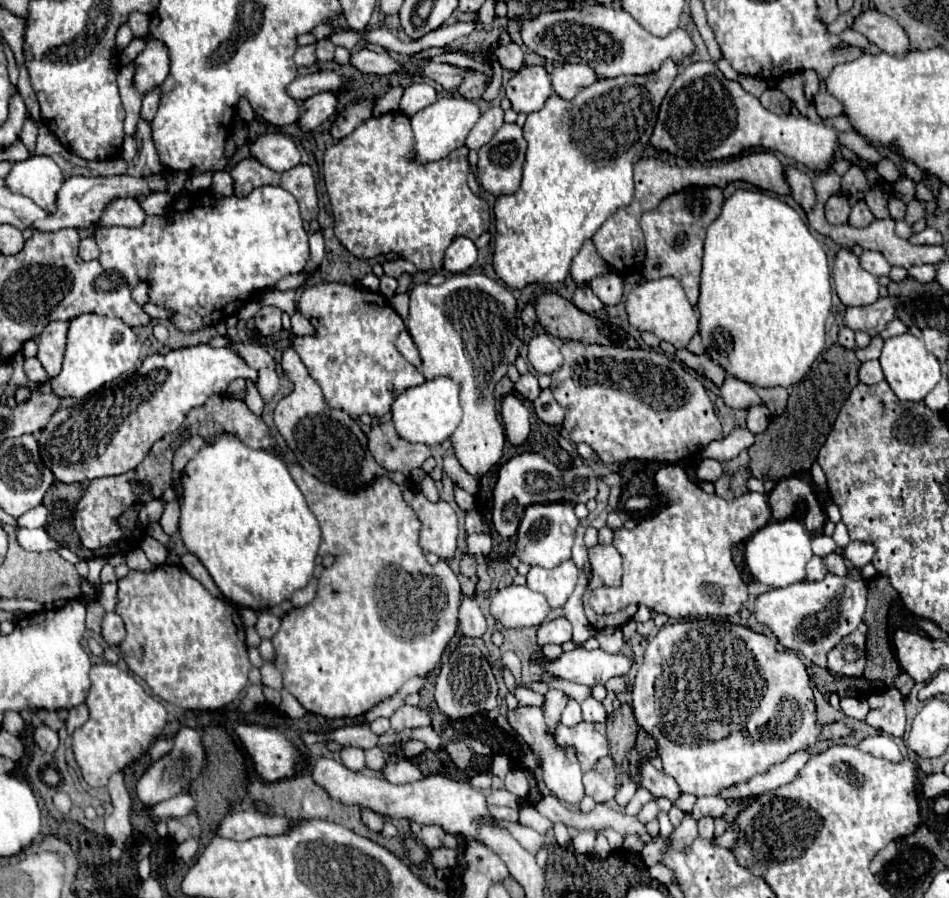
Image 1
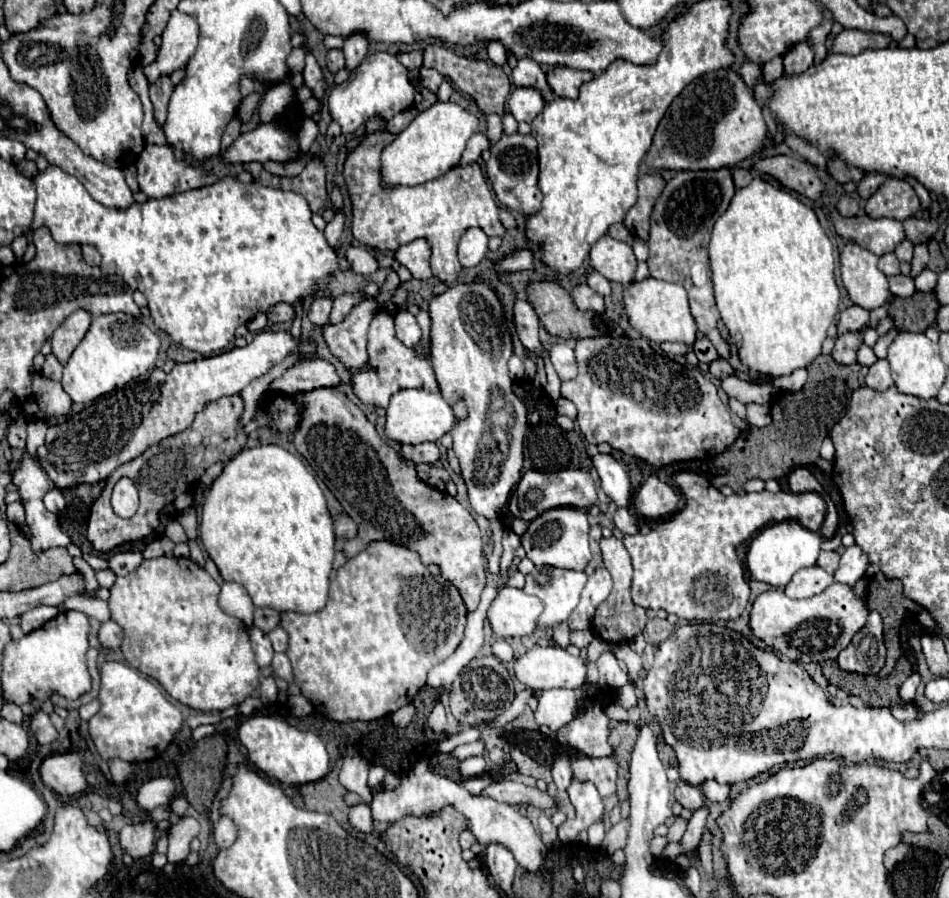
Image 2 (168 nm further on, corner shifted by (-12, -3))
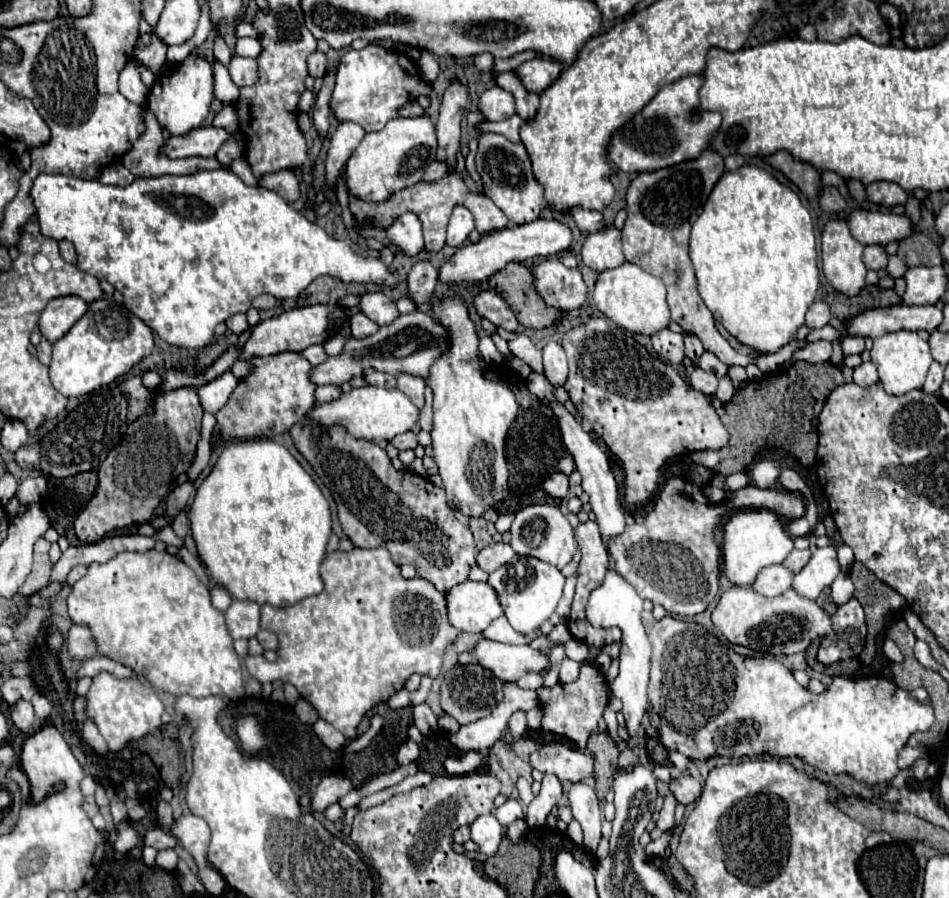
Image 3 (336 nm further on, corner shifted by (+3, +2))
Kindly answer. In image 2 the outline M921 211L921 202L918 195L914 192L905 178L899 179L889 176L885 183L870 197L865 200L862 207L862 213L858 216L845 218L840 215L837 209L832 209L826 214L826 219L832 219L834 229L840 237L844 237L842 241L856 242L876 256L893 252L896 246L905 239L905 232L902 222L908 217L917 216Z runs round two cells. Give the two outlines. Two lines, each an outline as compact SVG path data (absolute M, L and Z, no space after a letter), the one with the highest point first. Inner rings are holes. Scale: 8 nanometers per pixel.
M889 176L885 183L865 200L862 213L872 219L896 219L904 222L908 217L917 216L921 211L921 202L905 178Z
M837 209L826 214L826 219L832 219L834 229L842 241L856 242L876 256L893 252L896 246L905 239L905 232L901 221L896 219L872 219L866 214L845 218Z

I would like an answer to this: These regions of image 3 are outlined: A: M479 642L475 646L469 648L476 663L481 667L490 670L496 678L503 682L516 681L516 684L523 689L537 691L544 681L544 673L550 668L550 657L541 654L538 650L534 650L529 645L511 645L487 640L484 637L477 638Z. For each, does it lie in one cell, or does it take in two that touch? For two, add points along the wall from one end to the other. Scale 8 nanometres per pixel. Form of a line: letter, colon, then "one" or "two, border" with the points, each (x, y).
A: two, border (543, 673), (540, 670), (527, 671), (515, 680)

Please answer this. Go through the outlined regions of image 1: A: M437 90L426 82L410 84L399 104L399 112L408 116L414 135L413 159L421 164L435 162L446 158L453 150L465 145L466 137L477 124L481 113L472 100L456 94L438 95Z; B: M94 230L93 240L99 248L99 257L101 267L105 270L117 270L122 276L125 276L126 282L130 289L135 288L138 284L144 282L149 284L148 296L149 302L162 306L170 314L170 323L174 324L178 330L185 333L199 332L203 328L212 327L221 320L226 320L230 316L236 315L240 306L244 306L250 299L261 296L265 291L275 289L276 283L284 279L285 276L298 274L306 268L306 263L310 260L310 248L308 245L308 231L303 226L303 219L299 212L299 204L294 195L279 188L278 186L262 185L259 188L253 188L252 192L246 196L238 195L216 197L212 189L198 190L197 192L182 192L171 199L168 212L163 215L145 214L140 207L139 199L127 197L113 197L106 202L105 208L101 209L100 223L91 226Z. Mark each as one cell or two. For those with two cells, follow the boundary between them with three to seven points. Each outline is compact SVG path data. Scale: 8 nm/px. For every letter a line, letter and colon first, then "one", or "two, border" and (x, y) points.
A: two, border (439, 95), (432, 103), (416, 111), (410, 118)
B: two, border (146, 214), (143, 222), (137, 226), (107, 226), (98, 224)

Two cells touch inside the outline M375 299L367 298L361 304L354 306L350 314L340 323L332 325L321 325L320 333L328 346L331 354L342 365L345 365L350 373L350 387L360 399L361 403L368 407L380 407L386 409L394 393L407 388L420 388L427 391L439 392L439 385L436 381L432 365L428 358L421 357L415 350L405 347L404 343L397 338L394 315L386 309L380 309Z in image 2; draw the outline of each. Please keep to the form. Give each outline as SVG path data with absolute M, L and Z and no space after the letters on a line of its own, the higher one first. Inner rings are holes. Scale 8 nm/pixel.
M367 298L354 306L350 314L340 323L321 325L320 333L331 354L342 365L350 369L367 368L367 334L372 317L379 305L375 299Z
M378 308L367 334L367 368L350 369L350 387L368 407L386 409L394 393L407 388L420 388L427 391L439 392L432 365L428 358L421 357L415 350L405 347L397 338L394 315L386 309Z

